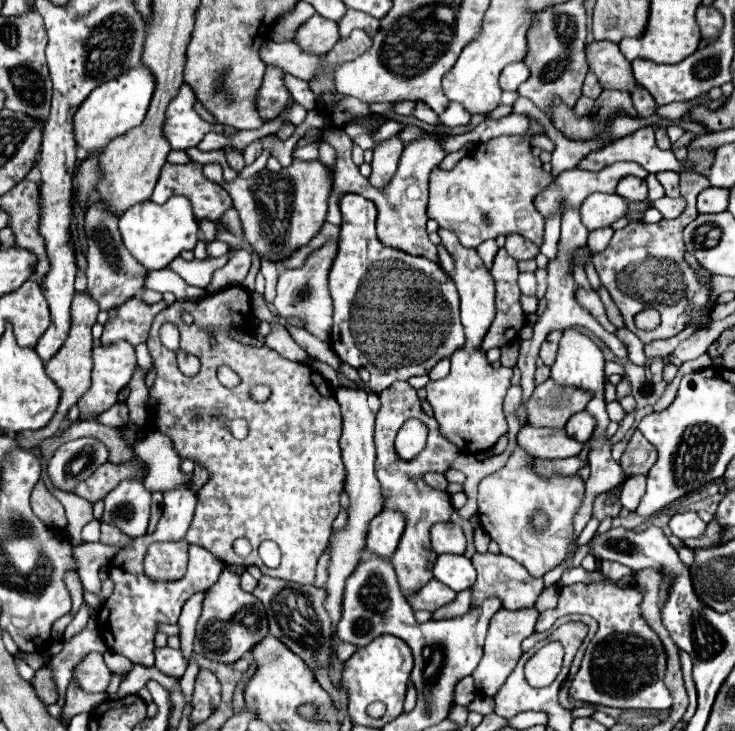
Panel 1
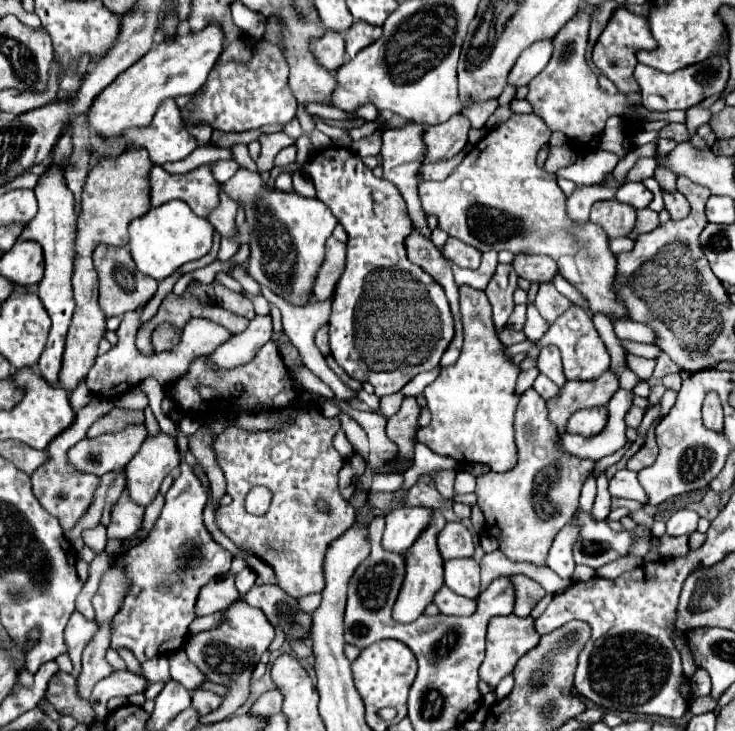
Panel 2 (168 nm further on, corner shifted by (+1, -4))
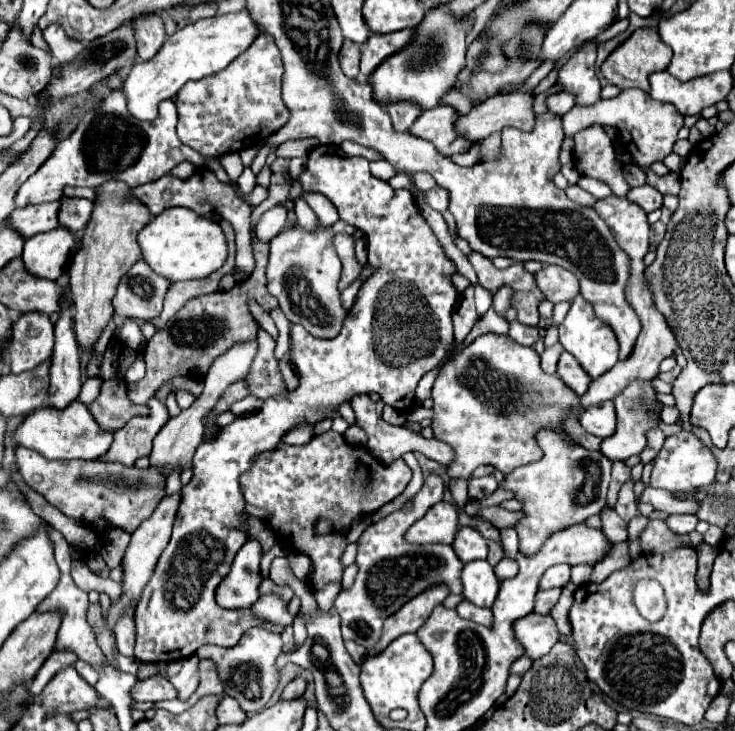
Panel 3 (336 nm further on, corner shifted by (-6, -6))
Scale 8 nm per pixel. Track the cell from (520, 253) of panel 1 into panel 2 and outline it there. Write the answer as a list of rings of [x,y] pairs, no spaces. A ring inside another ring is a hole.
[[[515,256],[513,262],[515,272],[529,282],[553,282],[557,276],[557,262],[549,256]]]

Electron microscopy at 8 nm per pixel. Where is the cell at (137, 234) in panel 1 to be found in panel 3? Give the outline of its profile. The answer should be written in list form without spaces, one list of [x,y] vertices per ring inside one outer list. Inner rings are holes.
[[[168,208],[162,214],[154,216],[154,220],[150,220],[140,230],[138,244],[148,266],[170,282],[204,278],[218,270],[228,254],[226,238],[218,222],[198,216],[194,210],[188,208]]]

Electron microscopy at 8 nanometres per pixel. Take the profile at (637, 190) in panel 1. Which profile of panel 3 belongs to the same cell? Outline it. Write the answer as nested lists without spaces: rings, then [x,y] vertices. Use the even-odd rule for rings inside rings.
[[[638,186],[638,188],[630,188],[630,192],[626,194],[626,198],[634,204],[638,204],[646,214],[650,214],[652,210],[662,206],[662,194],[652,188],[652,186]]]

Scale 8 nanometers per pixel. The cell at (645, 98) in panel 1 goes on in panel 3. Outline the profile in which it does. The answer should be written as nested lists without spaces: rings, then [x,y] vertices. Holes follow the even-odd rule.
[[[638,28],[630,34],[628,40],[624,40],[602,64],[602,74],[604,78],[618,86],[618,88],[630,88],[636,86],[644,92],[650,90],[648,86],[648,74],[658,72],[658,70],[666,70],[666,66],[672,60],[672,50],[660,40],[658,30],[656,28]]]

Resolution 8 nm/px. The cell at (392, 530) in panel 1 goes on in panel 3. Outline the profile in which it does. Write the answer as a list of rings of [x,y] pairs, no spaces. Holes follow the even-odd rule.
[[[438,502],[436,506],[432,506],[432,510],[428,510],[428,514],[424,514],[424,518],[412,524],[408,528],[408,534],[404,536],[406,542],[412,544],[436,544],[436,542],[450,544],[454,540],[456,528],[458,528],[456,506],[448,502]]]

